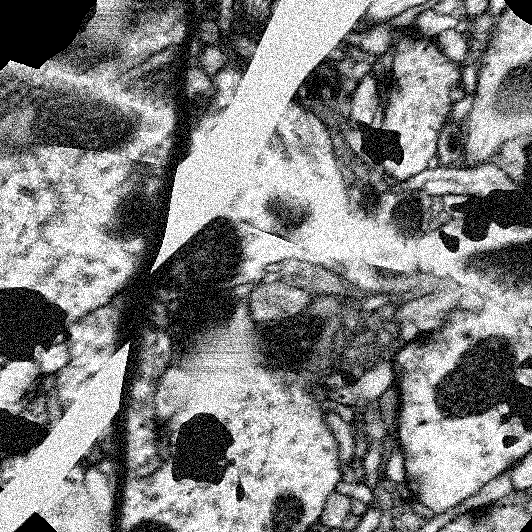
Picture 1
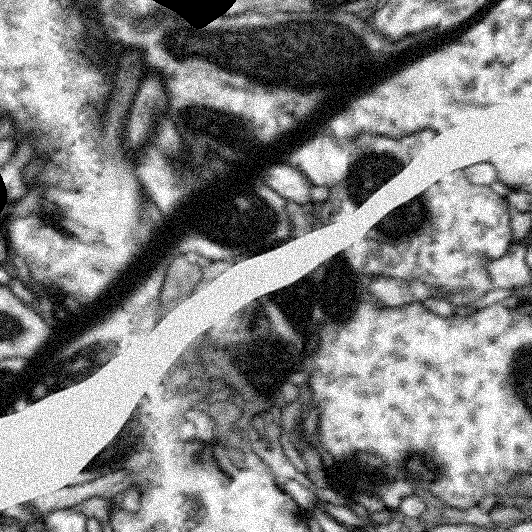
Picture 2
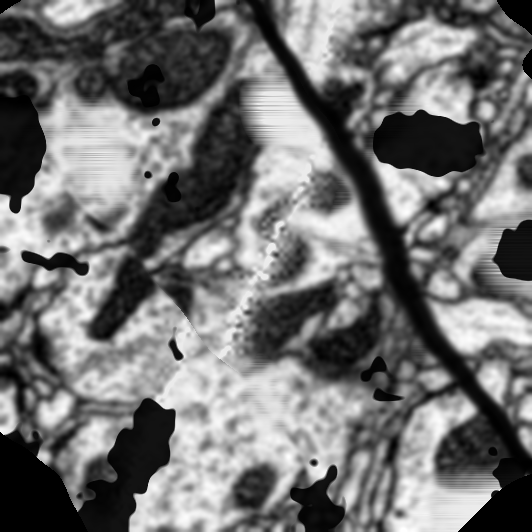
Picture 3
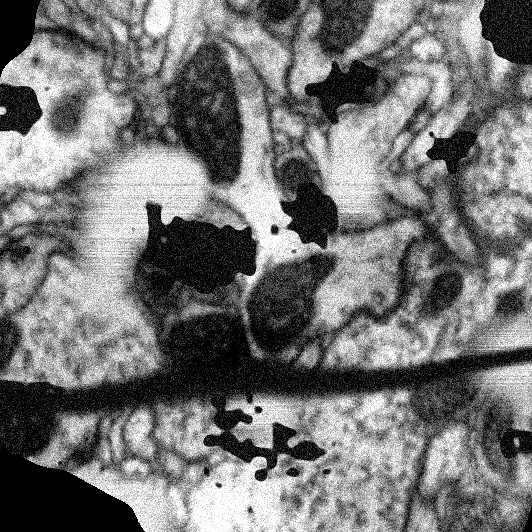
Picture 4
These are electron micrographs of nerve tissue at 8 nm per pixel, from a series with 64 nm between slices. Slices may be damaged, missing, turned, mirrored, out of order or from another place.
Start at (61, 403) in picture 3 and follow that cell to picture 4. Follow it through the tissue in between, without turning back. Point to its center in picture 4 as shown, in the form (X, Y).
(137, 436)

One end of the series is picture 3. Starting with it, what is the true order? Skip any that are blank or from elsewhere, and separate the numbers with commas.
3, 1, 2, 4

